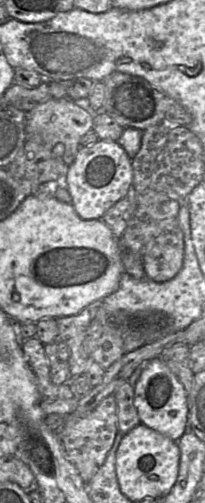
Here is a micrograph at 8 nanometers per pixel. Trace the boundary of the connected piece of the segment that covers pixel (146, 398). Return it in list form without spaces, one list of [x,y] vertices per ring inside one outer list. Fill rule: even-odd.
[[[159,357],[149,360],[134,385],[134,404],[142,424],[178,442],[186,432],[188,395],[176,375]]]

